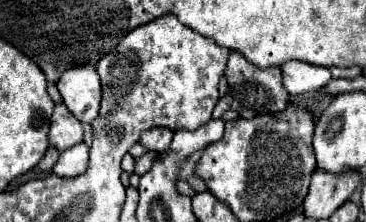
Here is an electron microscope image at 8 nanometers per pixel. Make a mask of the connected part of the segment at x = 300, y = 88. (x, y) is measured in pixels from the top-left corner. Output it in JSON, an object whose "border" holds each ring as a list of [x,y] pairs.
{"border":[[[289,61],[281,65],[281,69],[283,69],[283,85],[291,95],[317,91],[331,81],[331,71],[327,67],[317,67],[311,63]]]}

